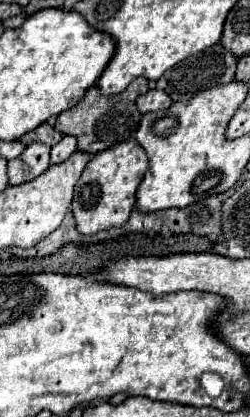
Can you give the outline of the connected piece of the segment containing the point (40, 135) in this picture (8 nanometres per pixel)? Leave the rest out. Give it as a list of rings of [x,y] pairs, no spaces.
[[[42,123],[42,125],[40,125],[40,127],[36,127],[34,131],[30,131],[30,133],[22,135],[22,137],[20,137],[20,141],[22,141],[24,145],[34,143],[34,141],[40,141],[40,143],[44,143],[44,145],[52,147],[52,145],[56,145],[62,137],[64,137],[64,135],[62,135],[60,131],[56,131],[52,125]]]

